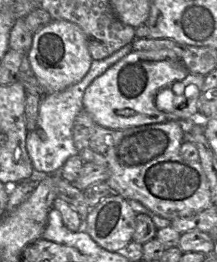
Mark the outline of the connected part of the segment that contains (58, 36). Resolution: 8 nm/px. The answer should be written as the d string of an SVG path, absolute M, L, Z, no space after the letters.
M51 20L45 27L33 33L32 46L27 53L30 67L39 82L52 94L78 83L89 71L93 58L87 39L80 27L67 20Z

